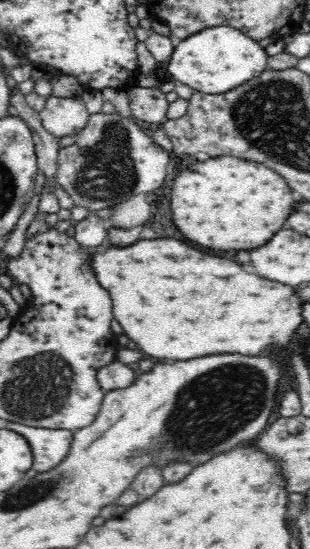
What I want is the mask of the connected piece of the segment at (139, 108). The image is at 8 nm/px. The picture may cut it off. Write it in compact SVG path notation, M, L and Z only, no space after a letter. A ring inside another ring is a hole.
M132 86L127 92L132 115L142 124L156 125L163 123L167 118L169 108L166 95L157 87L146 88Z

